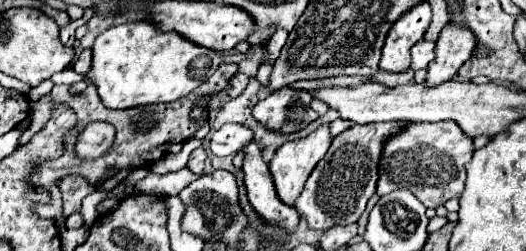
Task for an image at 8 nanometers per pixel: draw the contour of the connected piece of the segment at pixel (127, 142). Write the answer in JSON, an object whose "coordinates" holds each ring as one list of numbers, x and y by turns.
{"coordinates":[[224,63,218,67,218,71,206,81,202,83,202,87,198,87,198,91,194,91,194,95,188,95,186,99,178,99,178,103,154,103,154,105,138,105,138,107,130,107,130,109,118,109,118,111,112,111,108,107,102,105,102,99,96,91,94,85,88,85,88,89,84,93,72,93,70,91,70,85,54,85,52,93,42,97,40,101,36,101,32,105,32,123,30,127,22,133,22,139,20,139,20,145,28,143,28,139,32,139,32,135,42,129,42,123,46,121,46,117,50,117,50,103,70,103,72,109,76,111,78,115,78,125,84,127,86,123,90,121,108,121,116,127,116,139,114,139,114,145,112,149,102,155,100,159,96,161,82,161,78,157,74,157,74,153,66,151,62,157,54,159,52,163,42,163,42,167,38,167,38,173,34,173,34,187,48,187,50,189,50,195,54,199,54,203,58,201,58,217,62,217,63,204,62,204,62,191,58,187,58,181,66,175,80,175,84,177,90,185,94,185,98,179,102,179,104,175,112,173,112,171,126,171,128,167,146,167,150,169,156,161,160,161,166,153,168,153,168,147,172,143,184,143,188,141,190,137,194,137,194,133,208,121,208,103,204,105,202,109,202,117,200,119,192,119,190,113,192,113,192,105,198,103,200,99,204,99,208,93,214,97,218,95,226,85,228,85,228,79,236,73,238,65,236,63]]}

